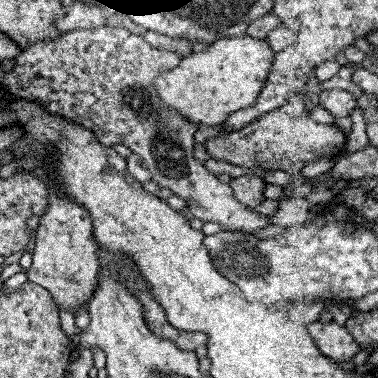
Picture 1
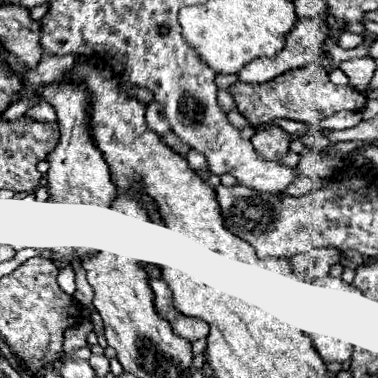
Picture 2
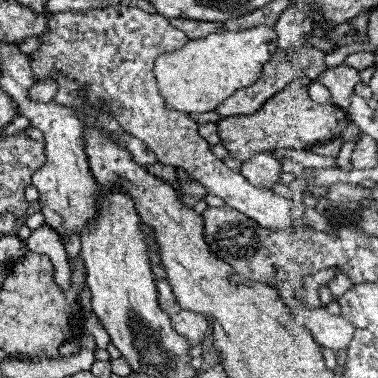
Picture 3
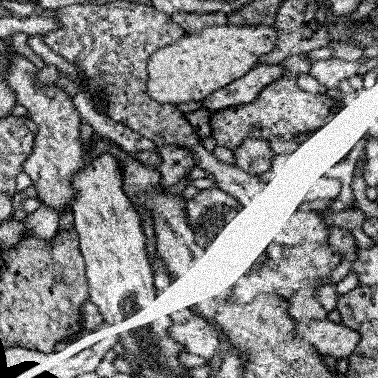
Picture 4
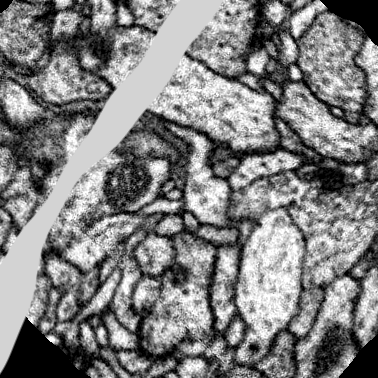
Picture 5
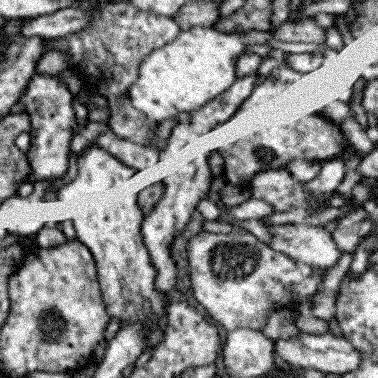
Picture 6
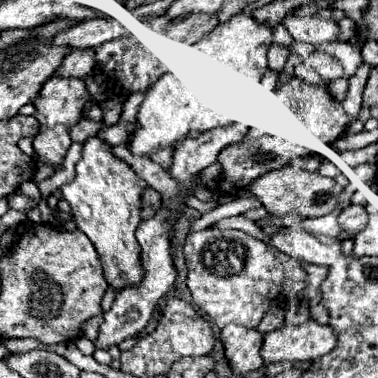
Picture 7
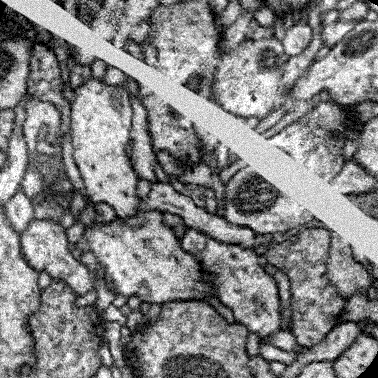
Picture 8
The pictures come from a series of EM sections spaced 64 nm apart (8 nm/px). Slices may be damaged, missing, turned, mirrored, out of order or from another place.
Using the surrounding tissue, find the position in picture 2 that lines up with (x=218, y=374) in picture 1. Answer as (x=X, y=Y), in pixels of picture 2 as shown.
(x=213, y=363)

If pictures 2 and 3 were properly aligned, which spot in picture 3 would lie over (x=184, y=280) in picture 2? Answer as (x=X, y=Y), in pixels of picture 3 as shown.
(x=181, y=277)

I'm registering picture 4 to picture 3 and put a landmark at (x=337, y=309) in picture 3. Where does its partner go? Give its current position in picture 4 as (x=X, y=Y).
(x=342, y=315)

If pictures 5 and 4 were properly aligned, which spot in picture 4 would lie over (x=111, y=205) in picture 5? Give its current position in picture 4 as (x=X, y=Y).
(x=271, y=250)

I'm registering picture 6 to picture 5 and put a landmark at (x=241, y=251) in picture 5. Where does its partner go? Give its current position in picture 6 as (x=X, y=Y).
(x=193, y=108)

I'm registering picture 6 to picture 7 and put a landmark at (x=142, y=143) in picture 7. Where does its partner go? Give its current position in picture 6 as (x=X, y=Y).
(x=137, y=133)

